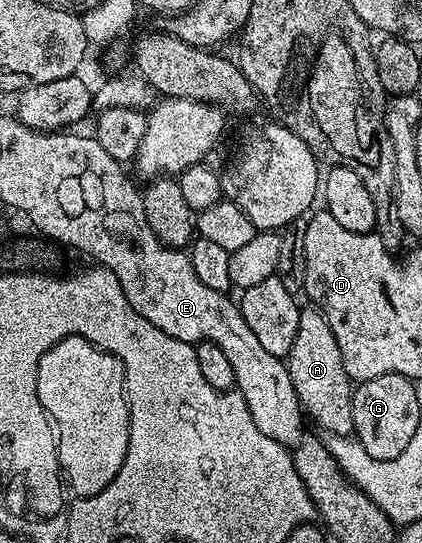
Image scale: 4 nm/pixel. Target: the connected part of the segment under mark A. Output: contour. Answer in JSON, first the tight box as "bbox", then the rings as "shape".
{"bbox":[287,306,355,436],"shape":[[[306,306],[299,313],[299,330],[295,333],[295,345],[291,345],[289,350],[287,366],[302,412],[312,422],[314,419],[324,434],[352,436],[355,383],[349,378],[347,369],[343,369],[343,353],[339,353],[339,341],[335,341],[331,325],[327,325],[323,313],[316,306]]]}

